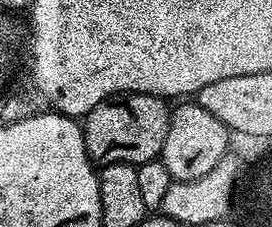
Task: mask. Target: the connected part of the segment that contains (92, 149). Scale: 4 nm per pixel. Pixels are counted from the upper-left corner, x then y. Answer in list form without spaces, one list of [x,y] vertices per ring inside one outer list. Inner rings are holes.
[[[131,91],[112,99],[104,99],[95,109],[83,117],[85,148],[94,164],[132,163],[140,165],[160,156],[163,141],[167,141],[167,129],[171,107],[162,96]]]

